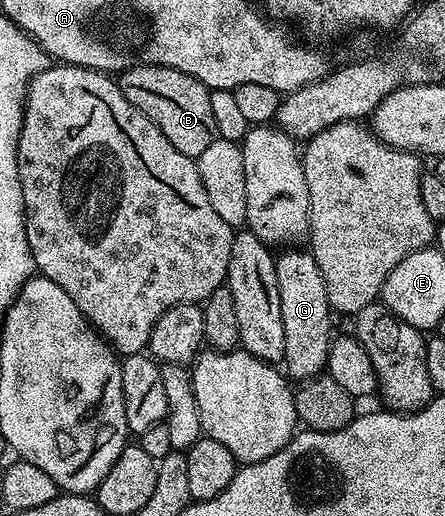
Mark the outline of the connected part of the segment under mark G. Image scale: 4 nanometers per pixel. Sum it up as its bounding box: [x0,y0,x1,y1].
[275,248,333,383]

